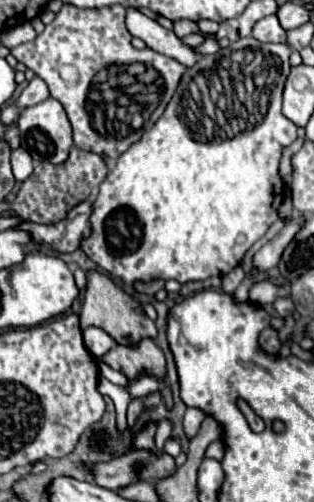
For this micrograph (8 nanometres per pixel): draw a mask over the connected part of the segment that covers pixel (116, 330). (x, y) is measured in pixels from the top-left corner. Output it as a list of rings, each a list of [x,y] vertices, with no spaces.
[[[87,271],[87,291],[83,299],[83,307],[79,313],[81,329],[87,329],[89,325],[105,329],[117,343],[122,345],[135,345],[143,337],[157,337],[155,323],[139,309],[139,303],[125,293],[119,285],[115,285],[107,275],[101,275],[99,271]]]

